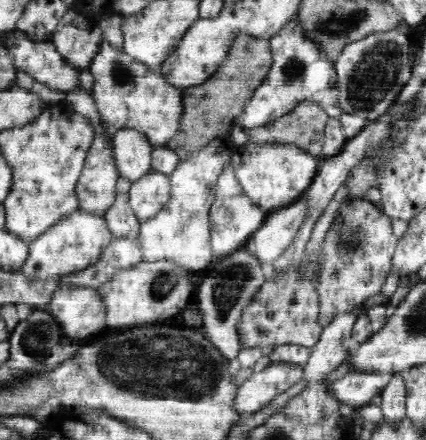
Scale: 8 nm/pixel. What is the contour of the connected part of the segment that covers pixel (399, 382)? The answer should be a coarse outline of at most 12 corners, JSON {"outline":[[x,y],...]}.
{"outline":[[388,374],[381,391],[383,417],[393,423],[406,415],[406,381]]}

